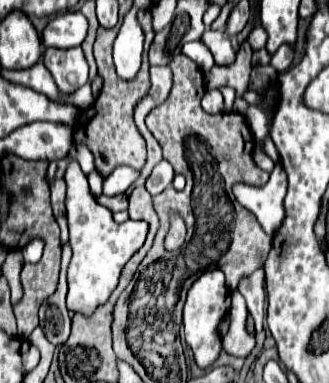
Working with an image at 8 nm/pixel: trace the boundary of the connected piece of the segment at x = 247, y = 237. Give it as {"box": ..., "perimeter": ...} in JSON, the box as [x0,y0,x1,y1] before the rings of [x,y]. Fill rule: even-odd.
{"box":[146,54,272,290],"perimeter":[[[176,54],[168,66],[172,70],[172,90],[168,98],[146,116],[146,126],[160,142],[164,160],[172,164],[175,173],[184,174],[186,188],[177,191],[168,187],[152,197],[154,210],[160,216],[156,242],[162,254],[158,254],[158,258],[166,258],[166,262],[170,262],[170,258],[178,258],[178,266],[186,266],[186,270],[190,270],[190,282],[200,276],[202,270],[220,268],[228,289],[236,290],[242,276],[248,276],[264,266],[272,238],[258,226],[254,214],[238,204],[232,188],[238,182],[264,186],[268,182],[268,172],[252,164],[254,140],[242,114],[222,112],[214,116],[202,110],[200,100],[206,92],[206,84],[204,72],[198,64],[184,54]],[[174,208],[186,220],[188,236],[184,248],[168,252],[164,248],[164,236],[168,234],[170,212],[174,212]]]}

